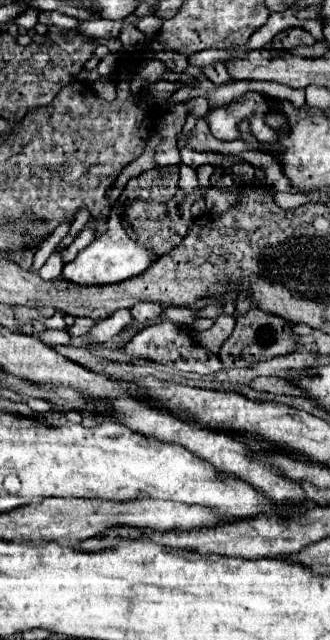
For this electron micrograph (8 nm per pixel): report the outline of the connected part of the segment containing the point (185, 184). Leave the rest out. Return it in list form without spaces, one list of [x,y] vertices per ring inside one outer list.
[[[182,165],[180,167],[180,189],[182,191],[194,191],[198,187],[198,179],[196,179],[196,171],[192,167]]]

